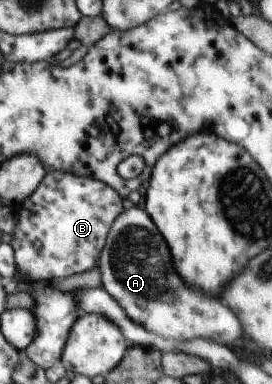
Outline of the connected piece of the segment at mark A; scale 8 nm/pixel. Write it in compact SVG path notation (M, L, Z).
M138 206L124 209L112 223L98 261L102 286L119 302L133 322L145 327L152 334L178 340L203 338L218 344L229 343L229 345L237 341L243 335L238 317L221 299L189 289L172 267L171 261L172 255L168 243L164 237L161 237L161 232L149 217L146 209Z

